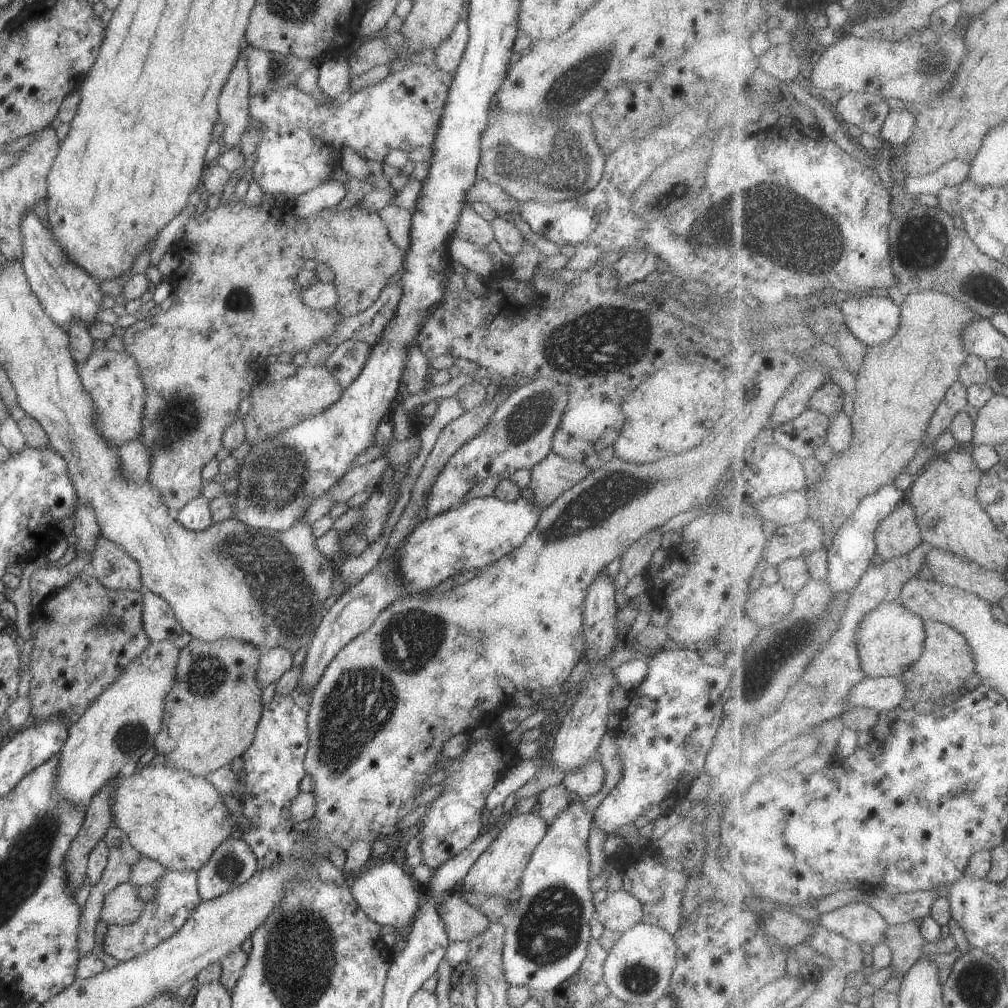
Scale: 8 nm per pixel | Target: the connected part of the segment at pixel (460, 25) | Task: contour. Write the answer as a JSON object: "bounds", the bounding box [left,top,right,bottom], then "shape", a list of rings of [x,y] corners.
{"bounds":[435,20,469,75],"shape":[[[460,20],[456,23],[451,35],[435,48],[435,67],[453,75],[462,60],[468,39],[469,28],[467,22]]]}

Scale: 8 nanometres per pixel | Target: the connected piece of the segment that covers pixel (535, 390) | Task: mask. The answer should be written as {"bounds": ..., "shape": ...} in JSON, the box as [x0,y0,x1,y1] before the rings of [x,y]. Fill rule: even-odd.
{"bounds":[426,377,569,519],"shape":[[[550,377],[535,378],[533,381],[527,382],[512,391],[496,409],[486,428],[483,428],[474,438],[466,441],[458,448],[441,468],[426,501],[426,519],[433,519],[434,516],[462,504],[463,498],[472,490],[472,487],[486,480],[489,476],[496,476],[496,474],[502,474],[502,472],[512,474],[518,469],[531,469],[534,465],[542,462],[551,453],[552,437],[560,424],[568,401],[569,388],[566,385],[557,383],[557,380]]]}

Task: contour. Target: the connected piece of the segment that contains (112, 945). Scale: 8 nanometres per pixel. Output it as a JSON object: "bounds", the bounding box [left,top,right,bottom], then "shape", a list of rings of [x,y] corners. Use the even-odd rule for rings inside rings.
{"bounds":[102,868,203,962],"shape":[[[165,868],[156,888],[154,900],[145,903],[143,913],[134,924],[108,926],[102,940],[103,950],[108,956],[122,962],[147,953],[163,940],[174,936],[203,901],[197,891],[197,872],[194,871],[174,871]]]}

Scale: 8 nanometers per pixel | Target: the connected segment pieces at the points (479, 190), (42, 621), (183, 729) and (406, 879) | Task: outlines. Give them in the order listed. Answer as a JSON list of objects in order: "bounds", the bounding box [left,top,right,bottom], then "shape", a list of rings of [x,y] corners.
[{"bounds":[466,179,517,218],"shape":[[[484,179],[477,180],[468,190],[466,200],[470,205],[474,203],[488,205],[496,211],[498,216],[504,216],[504,218],[506,218],[506,214],[517,214],[515,199],[502,187],[493,185]]]},{"bounds":[29,572,151,727],"shape":[[[82,572],[77,574],[68,584],[65,584],[62,588],[54,591],[48,598],[45,598],[39,605],[33,607],[31,612],[31,631],[34,645],[32,652],[29,655],[29,670],[31,685],[29,688],[29,701],[31,704],[31,722],[49,721],[49,720],[61,720],[66,727],[74,724],[79,718],[82,718],[84,711],[88,708],[88,705],[97,697],[102,694],[102,691],[110,683],[113,683],[118,676],[125,671],[125,668],[129,666],[132,659],[135,659],[138,655],[150,646],[151,640],[145,633],[142,620],[142,607],[143,607],[143,594],[142,591],[131,590],[110,590],[105,586],[102,586],[99,580],[93,576],[91,572]]]},{"bounds":[155,638,263,777],"shape":[[[193,638],[179,652],[173,687],[165,698],[165,711],[160,732],[155,736],[155,754],[162,754],[171,767],[184,769],[195,777],[208,776],[220,767],[228,767],[253,743],[263,713],[262,689],[256,680],[261,650],[233,638],[206,642]]]},{"bounds":[350,856,418,931],"shape":[[[390,856],[370,863],[360,874],[352,877],[350,887],[358,906],[380,926],[392,926],[396,931],[410,926],[415,919],[418,906],[418,884],[409,870],[391,861]]]}]

